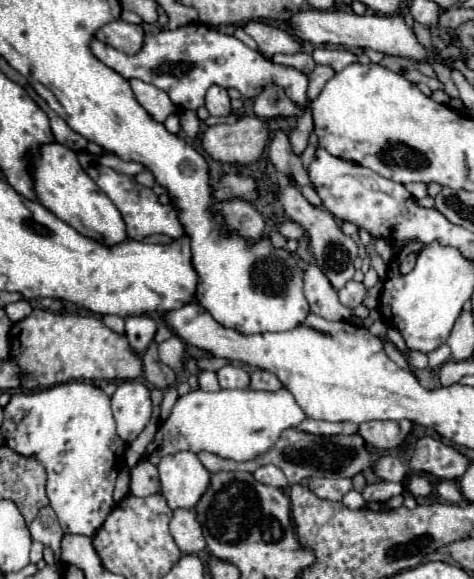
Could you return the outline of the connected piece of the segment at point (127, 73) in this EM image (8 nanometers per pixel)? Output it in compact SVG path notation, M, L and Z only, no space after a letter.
M200 21L190 25L178 27L174 31L160 31L156 35L148 35L144 39L142 49L136 55L126 55L98 39L92 39L90 49L96 59L104 65L120 73L124 79L142 79L144 83L152 83L154 87L166 91L172 103L180 109L198 109L204 105L204 95L210 85L220 87L236 87L242 97L252 99L256 97L266 85L280 85L286 89L286 95L296 103L302 105L306 101L306 87L308 77L292 67L282 67L264 59L258 51L246 47L232 35L224 35L212 27L206 27Z

